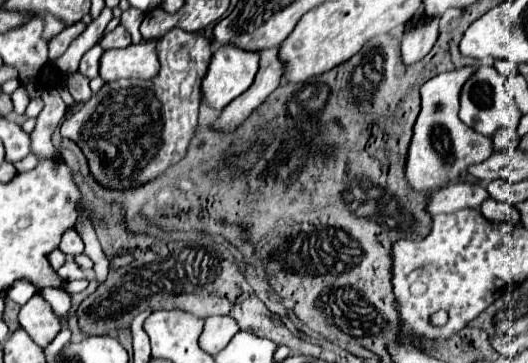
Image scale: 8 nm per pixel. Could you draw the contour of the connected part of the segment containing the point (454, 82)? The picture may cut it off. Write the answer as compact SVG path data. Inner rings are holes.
M461 67L439 73L421 87L421 111L413 127L413 139L405 163L405 179L415 191L425 191L449 183L463 175L467 167L479 165L493 155L491 139L477 135L459 119L459 89L463 89L463 83L467 83L473 73L475 67Z

